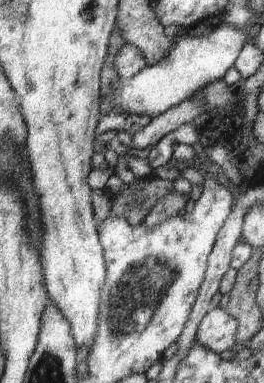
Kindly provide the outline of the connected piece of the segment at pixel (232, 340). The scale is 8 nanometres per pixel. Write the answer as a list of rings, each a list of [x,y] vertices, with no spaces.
[[[216,307],[202,319],[198,341],[214,352],[238,348],[238,319],[228,310]]]

